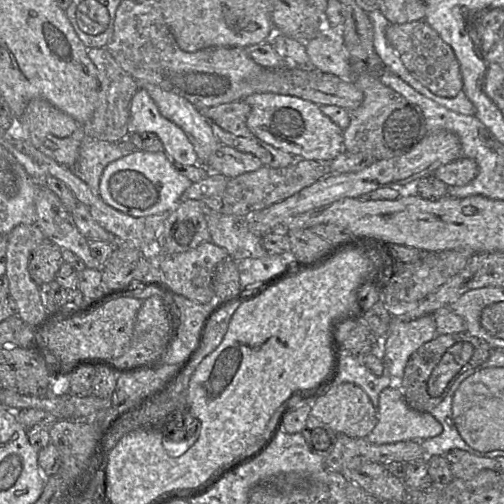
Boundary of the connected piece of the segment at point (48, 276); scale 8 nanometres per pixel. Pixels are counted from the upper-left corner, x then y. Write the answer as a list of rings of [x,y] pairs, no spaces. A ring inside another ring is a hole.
[[[45,239],[30,257],[30,277],[40,287],[55,280],[62,263],[62,249],[49,239]]]

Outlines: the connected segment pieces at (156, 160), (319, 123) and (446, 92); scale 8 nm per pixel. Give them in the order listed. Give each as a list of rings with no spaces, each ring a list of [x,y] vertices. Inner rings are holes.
[[[133,151],[108,164],[100,178],[99,196],[112,208],[132,217],[171,212],[180,203],[183,192],[193,183],[180,174],[164,152]]]
[[[257,93],[243,99],[250,106],[250,113],[246,121],[248,129],[261,141],[274,148],[292,154],[297,159],[313,160],[330,163],[342,152],[345,152],[344,131],[329,117],[324,115],[320,106],[290,95],[274,93]]]
[[[425,21],[389,24],[386,38],[395,49],[410,74],[433,94],[454,98],[463,91],[463,78],[453,49]]]

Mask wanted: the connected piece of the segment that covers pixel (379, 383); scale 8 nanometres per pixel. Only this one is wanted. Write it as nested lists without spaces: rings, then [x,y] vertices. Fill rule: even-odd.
[[[341,353],[337,383],[348,382],[359,386],[369,396],[376,409],[378,407],[380,393],[389,386],[399,387],[400,381],[401,379],[394,378],[386,372],[385,364],[384,374],[382,376],[376,376],[361,362],[361,358],[353,357],[347,353]]]

